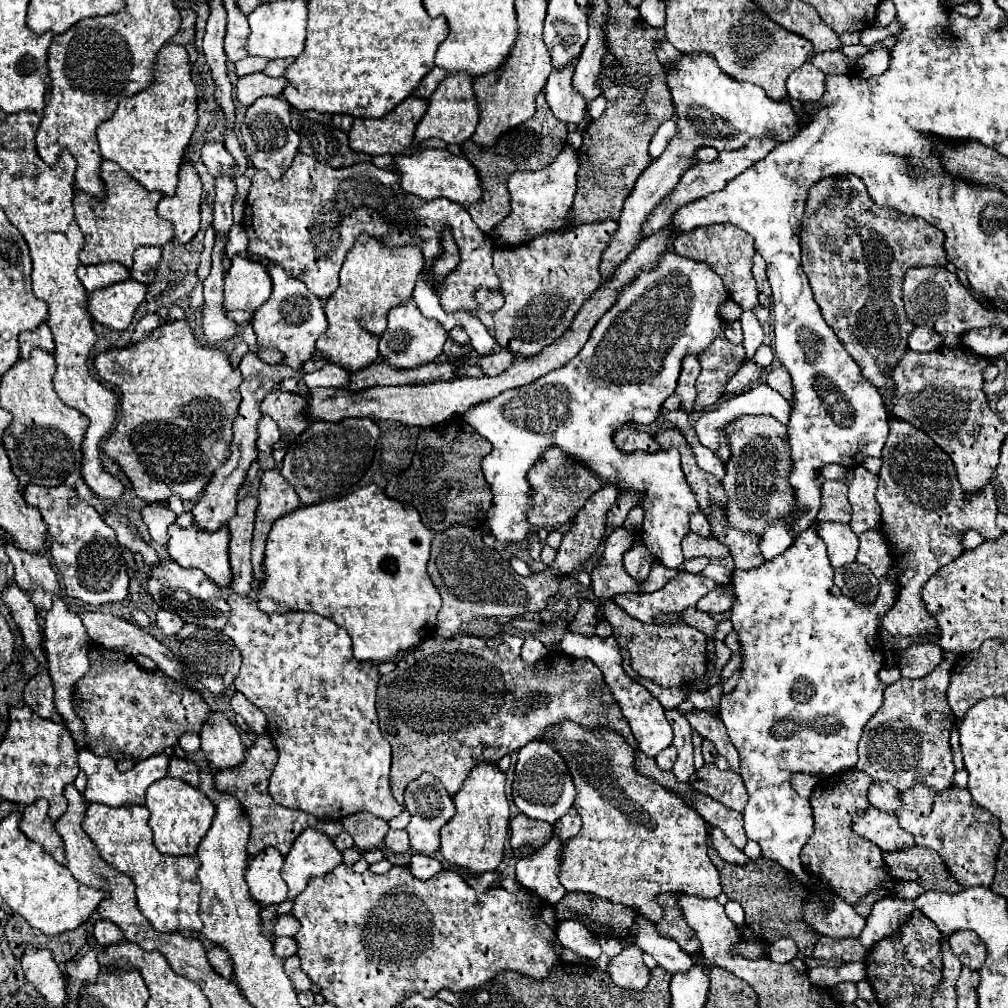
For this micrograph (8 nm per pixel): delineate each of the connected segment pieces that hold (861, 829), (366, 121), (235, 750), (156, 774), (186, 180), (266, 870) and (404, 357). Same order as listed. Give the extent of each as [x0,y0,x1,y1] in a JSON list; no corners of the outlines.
[[851,808,915,852],[349,96,427,156],[199,712,245,770],[79,750,169,806],[157,162,201,244],[245,848,287,908],[379,298,447,368]]

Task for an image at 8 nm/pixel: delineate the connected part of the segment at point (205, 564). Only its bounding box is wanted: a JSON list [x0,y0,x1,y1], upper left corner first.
[167,524,231,588]

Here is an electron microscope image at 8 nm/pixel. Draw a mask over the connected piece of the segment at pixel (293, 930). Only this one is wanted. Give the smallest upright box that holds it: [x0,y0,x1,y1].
[273,914,299,938]

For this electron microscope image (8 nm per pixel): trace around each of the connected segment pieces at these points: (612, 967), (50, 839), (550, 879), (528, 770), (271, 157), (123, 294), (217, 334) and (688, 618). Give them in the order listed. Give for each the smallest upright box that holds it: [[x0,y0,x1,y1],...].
[[607,946,649,990],[19,800,65,864],[515,838,565,904],[513,740,575,826],[241,98,299,180],[87,278,147,330],[203,236,239,348],[681,608,717,636]]

